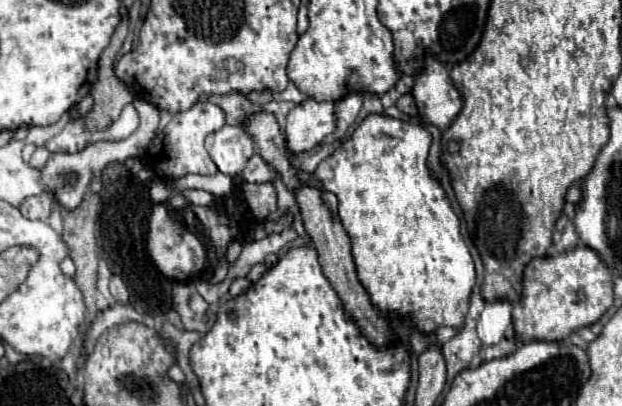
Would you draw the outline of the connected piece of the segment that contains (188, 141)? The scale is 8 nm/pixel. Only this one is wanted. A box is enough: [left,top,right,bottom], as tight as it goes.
[155,101,225,181]

